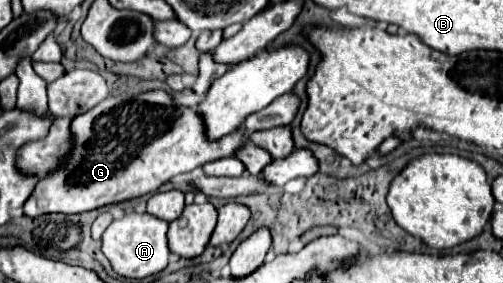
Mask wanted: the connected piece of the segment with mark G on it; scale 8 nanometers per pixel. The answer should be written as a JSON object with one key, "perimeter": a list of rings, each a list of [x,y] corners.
{"perimeter":[[[149,91],[139,95],[139,111],[125,111],[131,109],[129,101],[123,103],[123,115],[113,111],[117,107],[117,99],[109,97],[101,101],[97,107],[89,109],[87,113],[79,115],[73,119],[73,135],[75,135],[75,147],[69,157],[69,163],[55,173],[47,175],[43,181],[37,183],[33,189],[31,197],[23,205],[23,213],[31,219],[47,215],[47,213],[63,213],[63,215],[75,215],[75,213],[85,213],[93,211],[105,205],[113,203],[123,203],[131,201],[135,197],[143,197],[149,193],[155,193],[163,183],[167,183],[171,177],[179,173],[189,173],[195,167],[201,167],[203,163],[217,161],[223,157],[231,157],[239,145],[243,145],[243,137],[237,131],[235,141],[229,143],[231,139],[211,143],[203,135],[203,121],[195,115],[193,109],[189,107],[177,107],[169,95],[163,91]]]}

